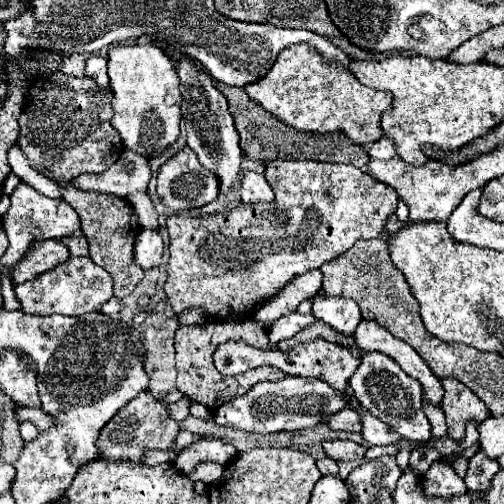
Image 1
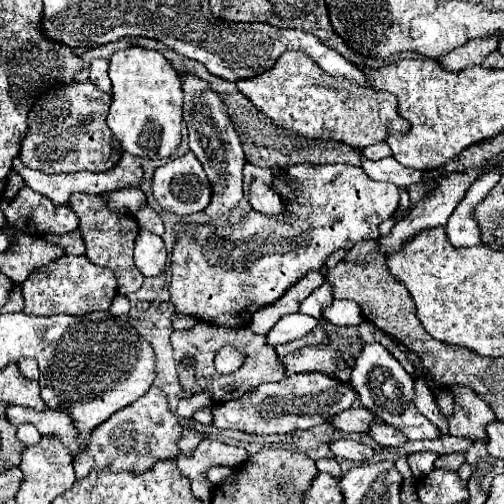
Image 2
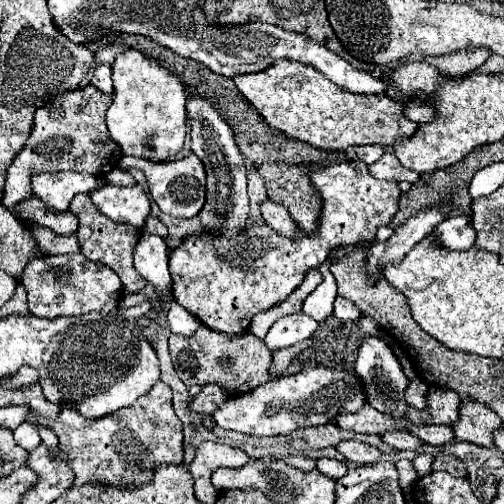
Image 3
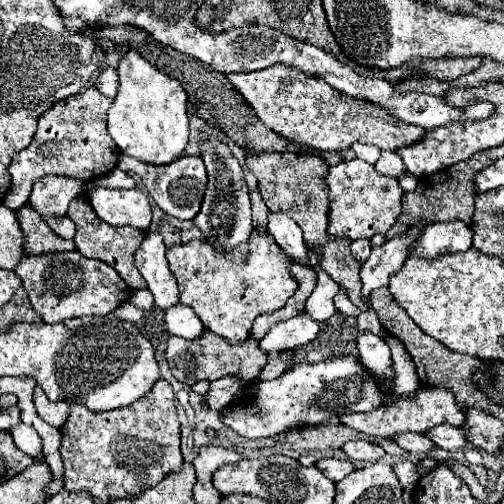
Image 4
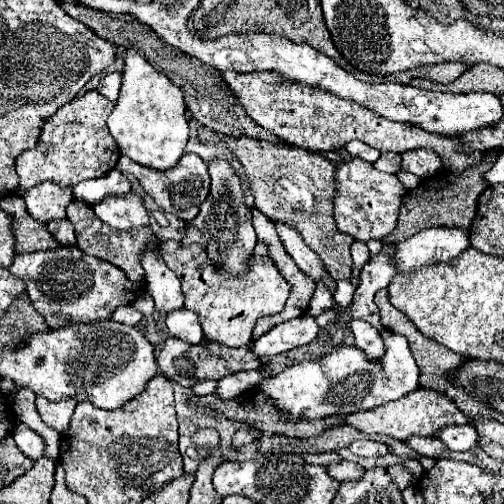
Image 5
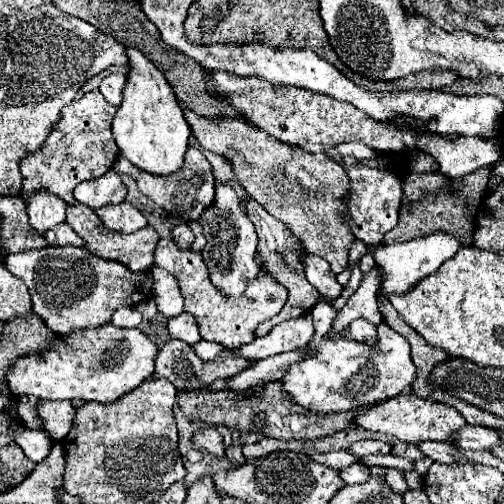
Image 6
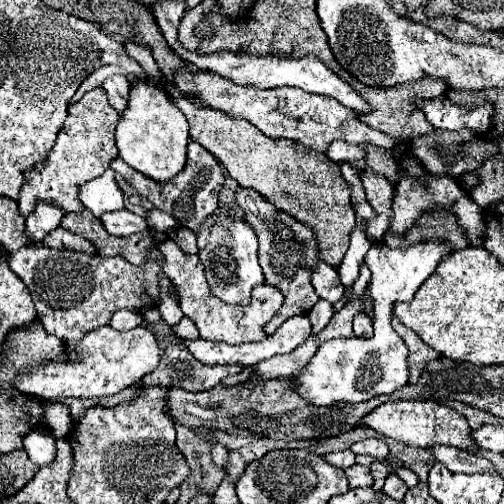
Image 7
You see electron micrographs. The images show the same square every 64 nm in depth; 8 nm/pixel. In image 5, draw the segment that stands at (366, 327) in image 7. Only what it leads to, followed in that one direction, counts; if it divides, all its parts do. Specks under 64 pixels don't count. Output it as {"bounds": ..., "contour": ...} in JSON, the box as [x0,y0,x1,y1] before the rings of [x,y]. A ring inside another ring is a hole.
{"bounds":[350,320,384,362],"contour":[[[352,320],[350,326],[352,326],[354,338],[356,338],[356,346],[366,352],[366,358],[372,360],[372,362],[382,360],[384,342],[382,342],[380,332],[374,326],[370,326],[368,322],[364,322],[364,320]]]}

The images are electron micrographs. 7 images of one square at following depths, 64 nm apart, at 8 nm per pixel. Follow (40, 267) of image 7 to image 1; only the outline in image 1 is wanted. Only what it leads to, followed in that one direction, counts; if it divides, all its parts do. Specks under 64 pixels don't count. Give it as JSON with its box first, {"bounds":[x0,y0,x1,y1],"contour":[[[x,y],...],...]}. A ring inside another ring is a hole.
{"bounds":[14,256,112,316],"contour":[[[70,256],[64,264],[56,266],[50,272],[40,274],[30,282],[14,284],[14,294],[26,314],[82,316],[88,312],[96,312],[104,302],[112,298],[112,278],[102,266],[96,266],[90,260],[90,256],[84,256],[84,258]]]}

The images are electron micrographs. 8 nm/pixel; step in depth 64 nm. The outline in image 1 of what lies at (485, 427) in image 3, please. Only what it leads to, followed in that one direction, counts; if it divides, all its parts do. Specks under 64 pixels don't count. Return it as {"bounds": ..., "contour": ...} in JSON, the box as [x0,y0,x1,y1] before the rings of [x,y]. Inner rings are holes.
{"bounds":[440,378,490,440],"contour":[[[442,378],[440,382],[444,388],[444,398],[442,398],[440,408],[446,416],[448,436],[454,440],[462,440],[468,420],[482,422],[490,414],[488,414],[484,402],[476,394],[468,392],[468,388],[462,382],[458,382],[454,378]]]}

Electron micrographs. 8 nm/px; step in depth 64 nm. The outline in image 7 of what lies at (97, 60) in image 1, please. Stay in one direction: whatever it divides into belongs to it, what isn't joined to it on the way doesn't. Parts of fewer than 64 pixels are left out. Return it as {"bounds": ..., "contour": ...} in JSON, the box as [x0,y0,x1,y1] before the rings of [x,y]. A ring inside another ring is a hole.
{"bounds":[102,74,130,112],"contour":[[[116,74],[104,80],[102,84],[110,106],[116,112],[122,112],[126,108],[126,100],[128,100],[128,90],[130,90],[130,80],[124,74]]]}

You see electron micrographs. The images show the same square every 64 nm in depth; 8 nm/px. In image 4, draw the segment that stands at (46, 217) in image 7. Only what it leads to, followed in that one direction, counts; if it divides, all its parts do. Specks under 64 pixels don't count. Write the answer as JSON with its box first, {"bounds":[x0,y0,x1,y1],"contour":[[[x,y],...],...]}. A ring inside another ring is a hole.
{"bounds":[28,176,88,216],"contour":[[[44,176],[36,180],[28,204],[46,216],[64,216],[68,204],[84,192],[88,180],[68,178],[68,176]]]}

